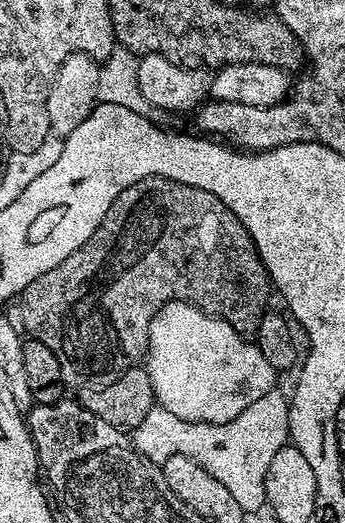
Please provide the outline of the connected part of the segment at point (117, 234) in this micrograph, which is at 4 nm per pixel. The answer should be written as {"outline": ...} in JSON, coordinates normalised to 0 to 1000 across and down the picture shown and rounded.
{"outline":[[[426,338],[348,367],[342,380],[330,380],[319,403],[307,403],[307,419],[296,419],[284,442],[272,442],[272,449],[235,476],[188,493],[162,514],[148,514],[133,526],[99,533],[99,541],[87,541],[87,549],[70,553],[52,570],[52,581],[58,581],[52,614],[67,635],[90,650],[133,656],[133,663],[145,663],[145,671],[168,679],[188,738],[209,742],[212,736],[212,746],[229,748],[249,738],[316,736],[362,707],[386,704],[414,688],[426,673],[429,633],[441,606],[481,577],[548,576],[554,583],[574,585],[588,598],[609,598],[617,606],[638,606],[655,618],[667,618],[667,625],[678,625],[678,633],[690,633],[699,641],[736,641],[748,633],[754,612],[765,608],[768,598],[780,597],[777,566],[791,566],[791,560],[791,541],[777,532],[771,511],[736,472],[719,438],[701,434],[701,426],[632,379],[609,373],[609,365],[586,365],[539,350],[516,350],[478,338]]]}

